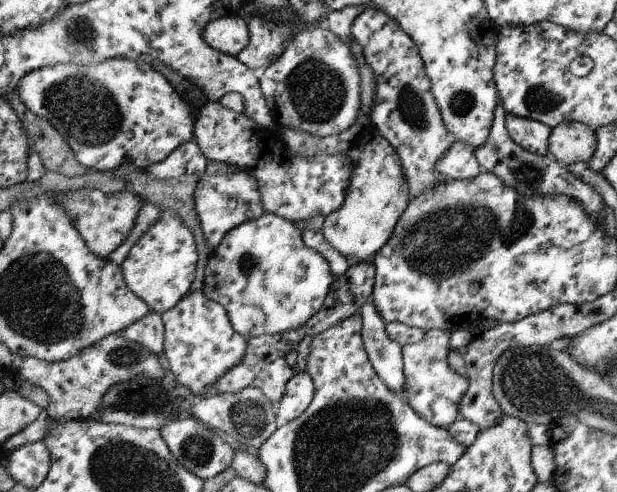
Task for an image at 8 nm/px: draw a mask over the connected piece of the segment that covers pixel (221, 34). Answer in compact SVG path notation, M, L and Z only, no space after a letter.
M240 16L217 18L201 30L201 38L217 52L237 57L249 42L248 22Z

